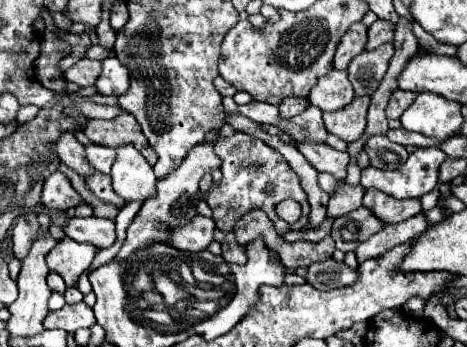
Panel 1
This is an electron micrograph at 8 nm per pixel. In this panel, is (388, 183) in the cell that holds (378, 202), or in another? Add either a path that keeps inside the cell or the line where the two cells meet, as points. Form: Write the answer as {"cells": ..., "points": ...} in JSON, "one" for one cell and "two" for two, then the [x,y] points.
{"cells":"two","points":[[365,190],[371,189],[382,191],[382,193],[385,193],[386,195],[391,195],[396,199],[420,198]]}

